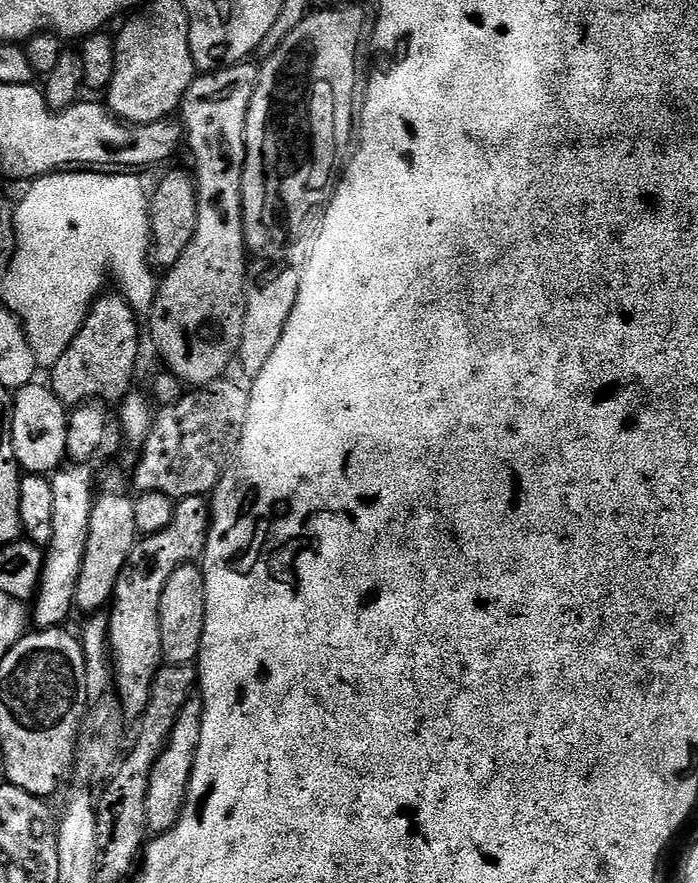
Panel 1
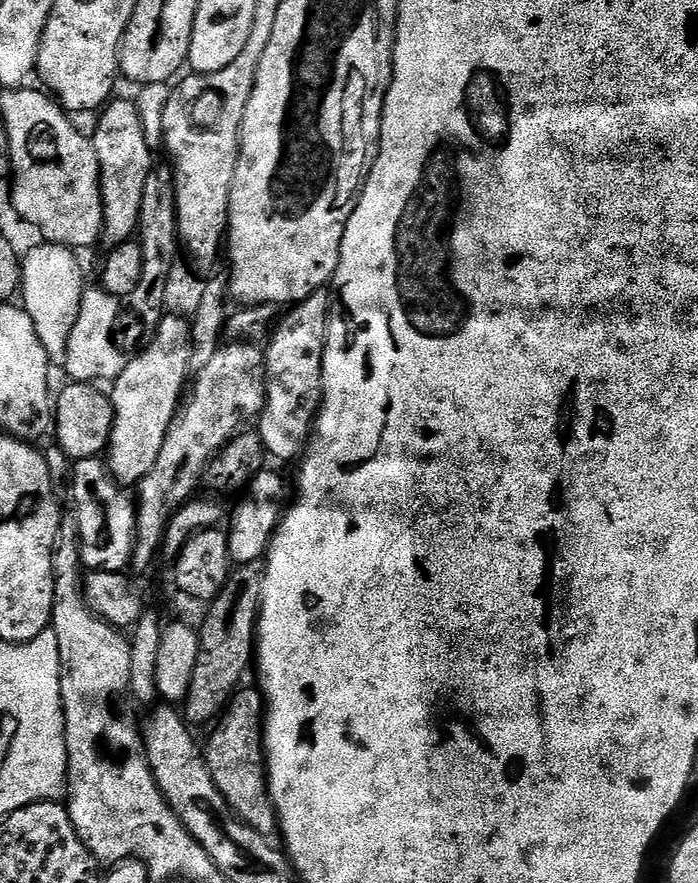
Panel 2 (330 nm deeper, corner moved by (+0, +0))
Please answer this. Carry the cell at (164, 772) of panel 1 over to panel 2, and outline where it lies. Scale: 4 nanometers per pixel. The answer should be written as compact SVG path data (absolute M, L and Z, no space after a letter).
M241 687L211 729L212 737L208 745L203 745L202 755L210 770L210 778L214 778L214 786L222 790L222 798L226 798L235 816L258 834L272 838L277 835L278 821L272 795L268 793L268 765L262 735L265 715L264 693L259 687Z

